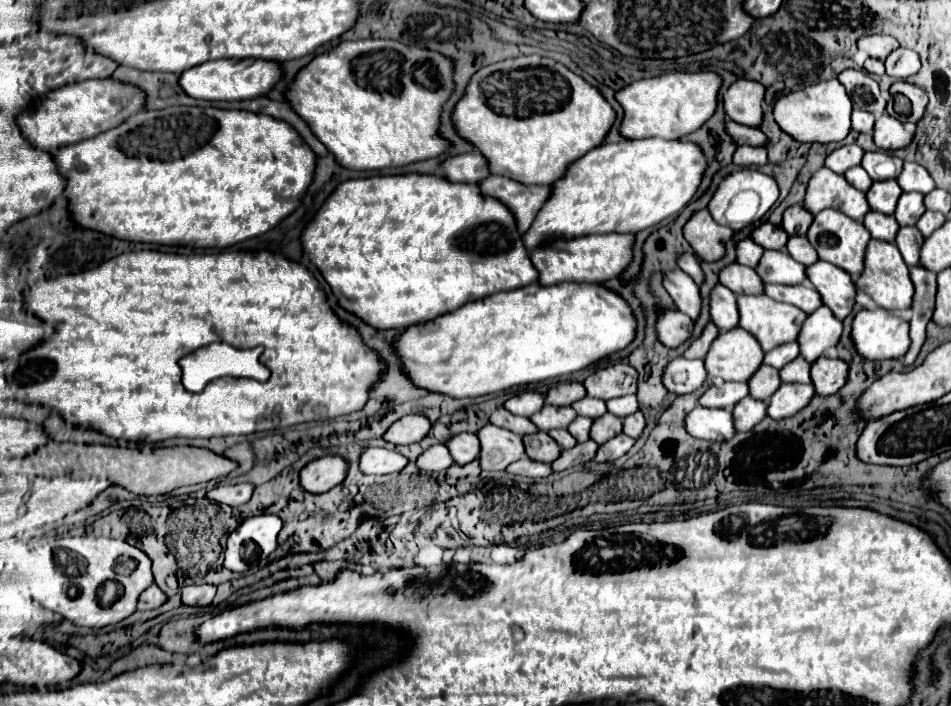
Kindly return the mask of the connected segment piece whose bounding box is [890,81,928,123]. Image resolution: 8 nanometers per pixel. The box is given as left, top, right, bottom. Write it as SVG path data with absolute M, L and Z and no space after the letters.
M896 81L896 83L892 83L890 93L902 93L902 95L906 95L910 99L910 103L912 103L912 115L908 117L908 121L916 123L916 121L922 119L924 109L928 105L928 95L920 87L916 87L916 85L908 83L908 81Z

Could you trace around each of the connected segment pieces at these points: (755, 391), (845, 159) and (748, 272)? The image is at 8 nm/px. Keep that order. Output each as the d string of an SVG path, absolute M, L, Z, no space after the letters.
M760 365L758 371L752 375L752 379L748 379L750 395L760 401L768 401L772 397L772 393L776 391L776 387L780 387L778 369L774 369L770 365Z
M844 145L844 147L836 149L836 151L832 151L832 153L826 157L824 165L826 165L828 169L832 169L834 173L844 173L844 171L848 171L850 167L856 167L856 165L860 163L862 155L864 155L864 151L862 151L858 145Z
M740 263L726 265L720 271L718 279L720 279L720 283L724 287L728 287L736 295L740 295L740 293L744 293L744 295L760 295L760 293L764 293L764 283L756 275L756 271L750 269L750 267L744 267Z

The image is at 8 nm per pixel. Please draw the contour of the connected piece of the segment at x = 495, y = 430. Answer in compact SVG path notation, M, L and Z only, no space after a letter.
M492 423L484 425L478 433L480 439L480 469L504 471L508 463L524 457L522 437L512 431L504 431Z

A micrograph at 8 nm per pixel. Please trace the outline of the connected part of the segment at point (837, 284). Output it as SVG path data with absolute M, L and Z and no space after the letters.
M818 261L806 267L806 279L816 287L822 303L828 305L838 319L844 319L852 311L856 287L844 269L838 269L826 261Z

